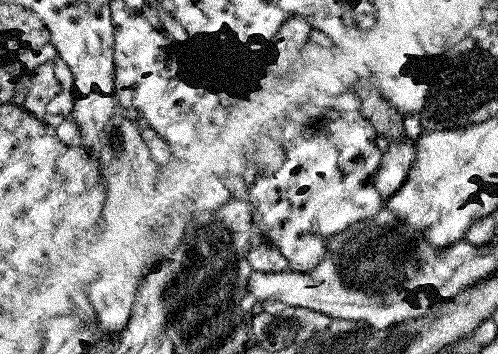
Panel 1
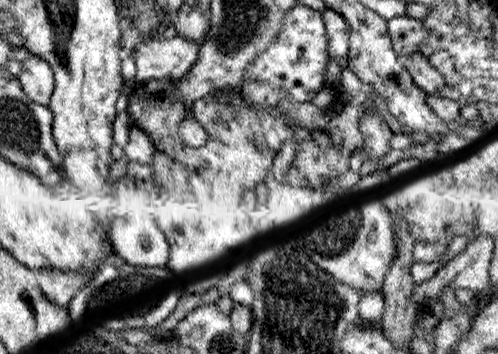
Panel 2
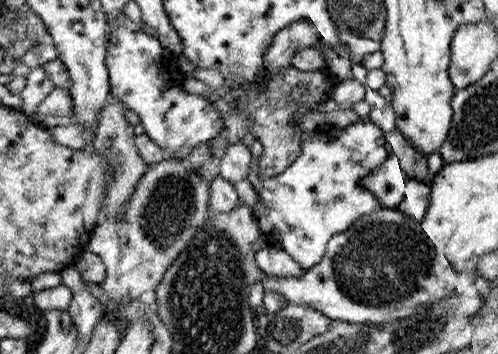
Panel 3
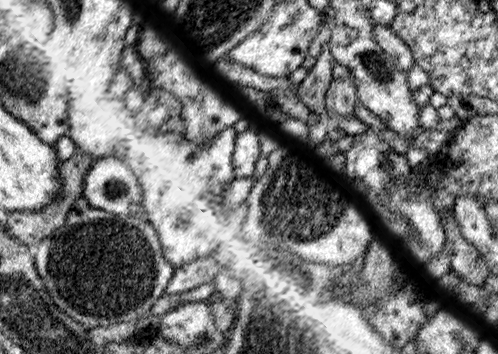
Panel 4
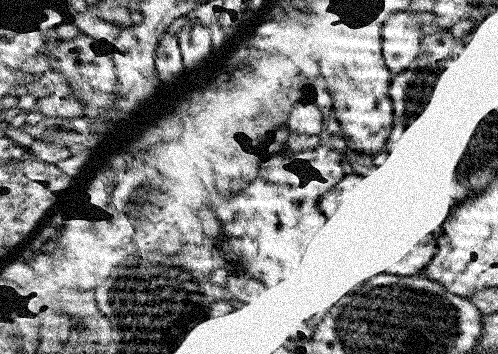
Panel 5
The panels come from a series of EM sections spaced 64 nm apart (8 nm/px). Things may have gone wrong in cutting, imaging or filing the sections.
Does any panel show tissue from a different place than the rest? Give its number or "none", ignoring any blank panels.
none

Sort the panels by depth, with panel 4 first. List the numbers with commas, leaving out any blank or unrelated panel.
4, 2, 5, 3, 1

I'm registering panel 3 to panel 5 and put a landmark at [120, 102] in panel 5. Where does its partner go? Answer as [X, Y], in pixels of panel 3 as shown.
[101, 38]

